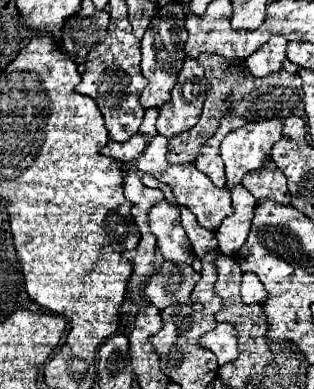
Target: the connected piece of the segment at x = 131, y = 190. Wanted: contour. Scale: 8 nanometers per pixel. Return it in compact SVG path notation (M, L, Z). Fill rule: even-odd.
M127 170L127 174L125 174L125 196L127 196L127 200L133 204L131 216L133 216L135 224L137 224L137 228L139 228L139 232L141 232L143 236L145 236L145 234L151 234L149 224L147 224L147 222L149 222L149 220L147 220L147 212L149 212L149 208L151 208L155 202L163 200L163 192L161 192L161 190L147 188L147 186L141 182L141 178L137 176L137 172Z

